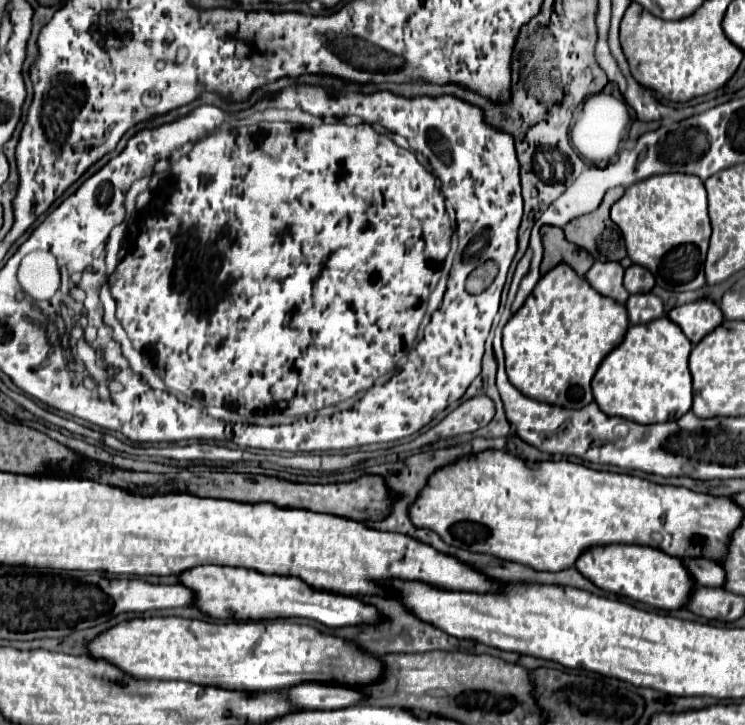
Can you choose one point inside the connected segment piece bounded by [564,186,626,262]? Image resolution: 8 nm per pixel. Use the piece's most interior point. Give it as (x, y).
(595, 232)

